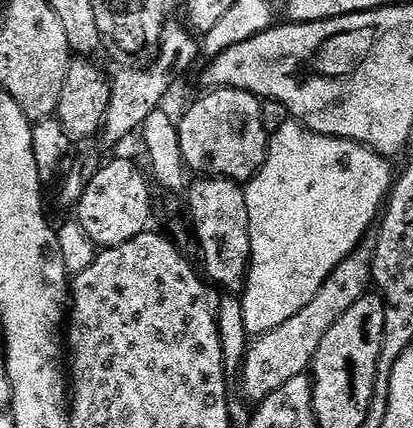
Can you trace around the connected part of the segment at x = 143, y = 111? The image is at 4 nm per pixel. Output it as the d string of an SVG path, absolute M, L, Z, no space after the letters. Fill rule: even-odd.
M169 21L160 33L158 53L151 59L153 62L145 70L124 68L121 69L124 70L121 74L111 75L108 110L104 114L102 123L102 135L104 134L105 140L120 142L127 134L135 135L152 111L163 103L160 101L167 96L172 81L191 66L196 58L196 50L198 54L198 42L193 31L189 30L187 25L180 23L179 26L178 23Z

